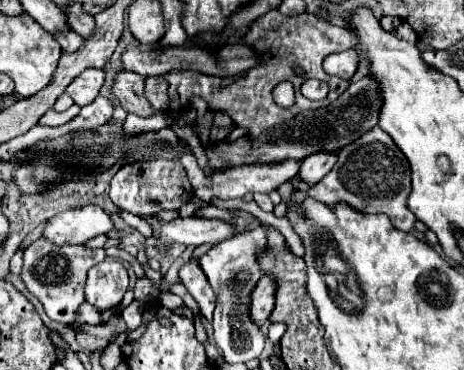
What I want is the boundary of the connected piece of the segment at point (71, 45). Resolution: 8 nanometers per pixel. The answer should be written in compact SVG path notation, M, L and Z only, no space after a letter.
M75 31L55 33L55 39L61 43L61 49L65 53L75 53L75 49L79 49L79 45L83 45L83 37L79 37Z

